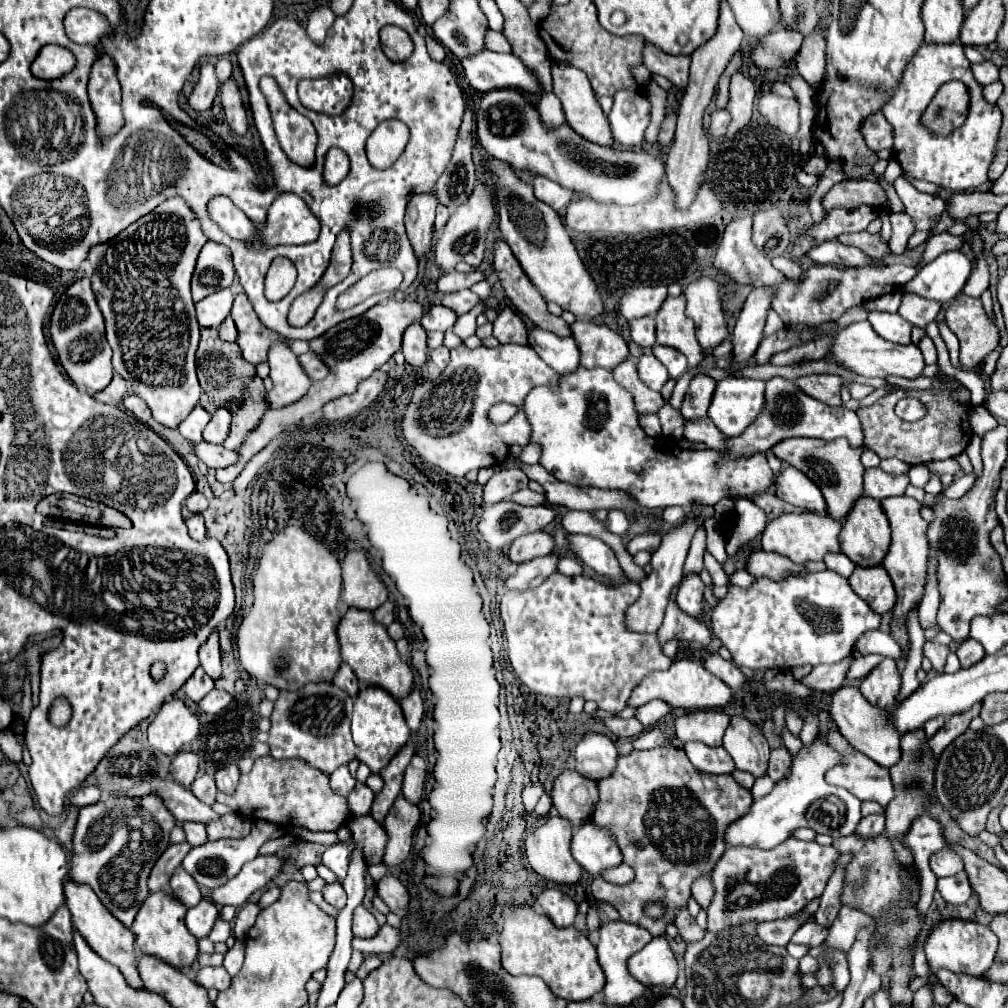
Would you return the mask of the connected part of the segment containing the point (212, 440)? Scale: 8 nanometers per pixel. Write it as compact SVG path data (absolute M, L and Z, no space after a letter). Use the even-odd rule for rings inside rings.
M218 408L204 430L204 440L208 444L224 444L226 436L230 434L230 420L230 412L226 408Z

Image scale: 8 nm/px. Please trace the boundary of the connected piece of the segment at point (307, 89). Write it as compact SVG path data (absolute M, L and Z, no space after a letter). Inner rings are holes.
M336 72L326 78L300 80L298 96L306 108L336 116L348 108L352 100L352 84L346 74Z

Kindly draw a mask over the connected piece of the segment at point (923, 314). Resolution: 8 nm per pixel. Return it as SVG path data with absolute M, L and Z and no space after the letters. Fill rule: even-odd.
M910 292L902 294L902 304L898 308L898 314L906 318L910 324L926 328L928 322L936 320L940 308L942 304L934 304L934 300L922 300L922 296L914 296L914 292Z

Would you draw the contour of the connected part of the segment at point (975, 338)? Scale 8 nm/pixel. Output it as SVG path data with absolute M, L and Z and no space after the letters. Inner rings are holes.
M956 296L946 310L946 324L960 340L962 366L978 366L1000 342L1000 330L986 314L980 298Z

